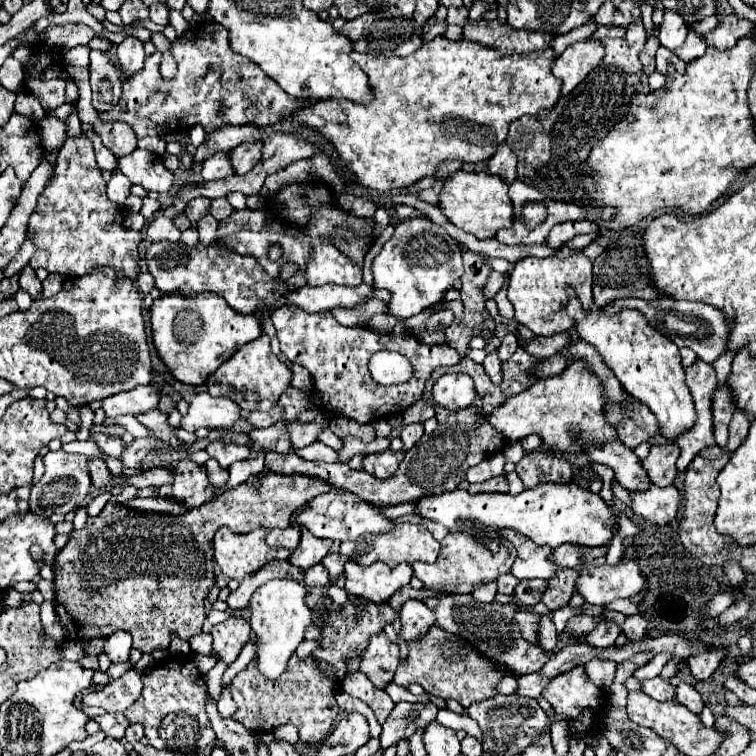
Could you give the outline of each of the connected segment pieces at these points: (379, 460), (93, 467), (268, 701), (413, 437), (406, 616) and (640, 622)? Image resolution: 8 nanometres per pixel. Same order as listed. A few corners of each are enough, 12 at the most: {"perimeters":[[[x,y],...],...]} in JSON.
{"perimeters":[[[403,451],[373,453],[363,469],[377,479],[391,477],[403,461]],[[89,459],[95,489],[107,489],[113,481],[105,461]],[[299,659],[267,681],[251,661],[231,683],[233,719],[251,733],[283,723],[319,743],[339,685]],[[421,423],[401,429],[403,451],[409,451],[423,435]],[[419,599],[401,607],[405,643],[419,641],[435,615]],[[627,615],[623,633],[631,641],[649,635],[649,623],[641,615]]]}

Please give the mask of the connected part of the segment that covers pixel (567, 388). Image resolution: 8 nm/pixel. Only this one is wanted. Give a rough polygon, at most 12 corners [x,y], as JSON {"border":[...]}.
{"border":[[583,361],[491,413],[509,441],[581,455],[613,441],[603,387]]}

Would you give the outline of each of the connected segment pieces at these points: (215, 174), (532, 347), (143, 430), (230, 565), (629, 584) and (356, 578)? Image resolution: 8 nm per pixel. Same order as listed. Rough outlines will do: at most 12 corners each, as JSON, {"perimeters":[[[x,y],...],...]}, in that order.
{"perimeters":[[[215,153],[203,163],[205,181],[223,179],[231,173],[227,153]],[[567,333],[549,337],[517,335],[519,347],[545,359],[567,345]],[[134,416],[106,418],[102,425],[120,424],[134,438],[152,436]],[[219,529],[215,561],[223,575],[243,581],[291,551],[271,549],[267,531]],[[635,561],[591,563],[575,589],[589,605],[631,599],[647,589]],[[347,561],[349,595],[385,603],[409,585],[413,569],[401,563],[361,567]]]}

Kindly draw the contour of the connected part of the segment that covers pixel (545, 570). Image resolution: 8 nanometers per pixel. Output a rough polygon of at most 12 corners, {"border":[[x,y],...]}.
{"border":[[503,531],[517,551],[511,575],[549,579],[551,547],[539,547],[521,533]]}

